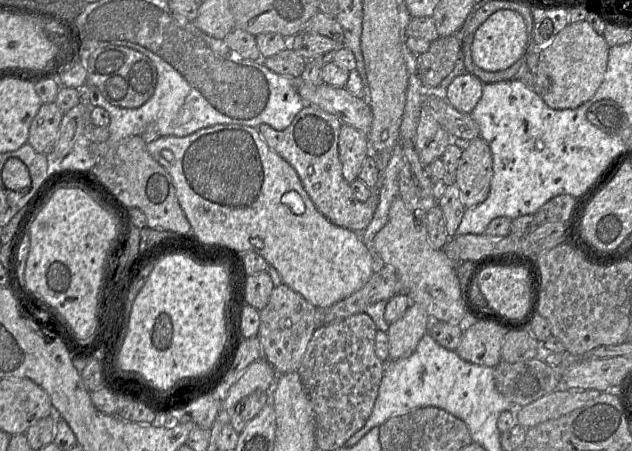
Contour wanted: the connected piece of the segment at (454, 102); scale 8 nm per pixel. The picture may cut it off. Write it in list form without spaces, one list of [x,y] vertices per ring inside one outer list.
[[[471,75],[457,76],[446,89],[446,100],[457,110],[470,114],[482,96],[483,83]]]

